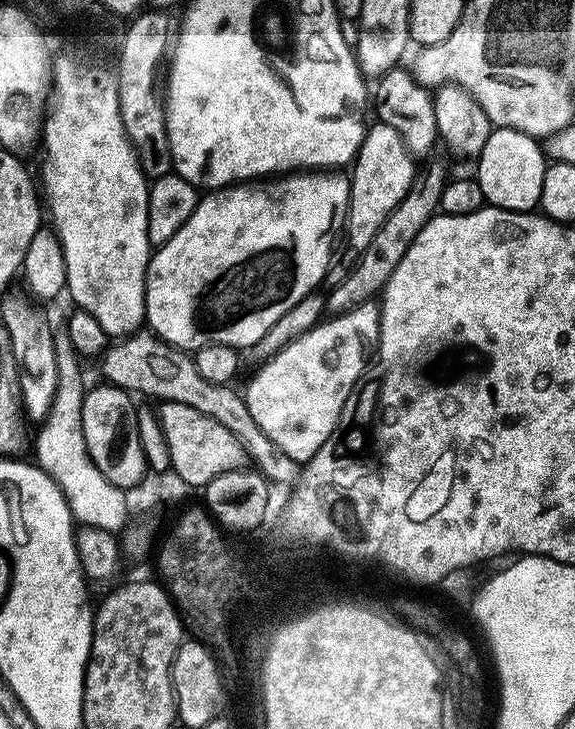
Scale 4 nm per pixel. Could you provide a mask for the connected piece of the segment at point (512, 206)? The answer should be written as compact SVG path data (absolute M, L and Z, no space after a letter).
M496 128L475 161L474 179L482 186L485 201L493 208L530 212L540 203L546 152L533 137L513 128Z

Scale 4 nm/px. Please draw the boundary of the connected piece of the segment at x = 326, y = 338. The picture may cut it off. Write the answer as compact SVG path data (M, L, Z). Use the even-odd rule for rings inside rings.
M369 302L360 304L357 308L352 308L349 312L341 312L333 315L331 318L325 319L323 322L316 324L306 334L302 334L298 338L294 338L292 342L281 348L280 351L275 352L267 360L259 365L260 368L256 372L256 377L248 384L248 389L243 389L242 395L246 406L250 410L250 414L254 414L254 422L258 422L258 426L265 432L271 440L273 440L280 449L285 452L288 457L297 462L307 462L314 458L314 454L318 454L320 447L330 438L330 434L336 428L337 422L340 420L340 415L344 409L346 398L350 398L352 387L355 386L364 375L366 367L366 359L364 360L364 340L360 335L375 337L380 330L380 306L379 303Z

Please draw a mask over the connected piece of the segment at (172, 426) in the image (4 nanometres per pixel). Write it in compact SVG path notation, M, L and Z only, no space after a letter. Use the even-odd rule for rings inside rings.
M180 398L161 403L159 408L158 419L166 438L172 463L171 471L177 472L189 489L203 489L205 484L218 478L218 474L239 468L245 463L243 446L238 438L234 438L234 434L230 434L230 430L226 430L226 426L222 426L222 422L214 422L214 418L202 414L192 404L184 404Z

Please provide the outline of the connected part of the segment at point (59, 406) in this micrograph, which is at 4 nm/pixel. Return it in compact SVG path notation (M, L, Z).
M60 334L56 339L57 354L57 390L51 393L52 405L48 408L48 417L36 436L35 463L62 490L72 519L85 528L101 528L107 532L119 533L128 521L126 514L125 489L114 486L94 466L86 450L86 438L82 434L82 402L86 391L84 376L80 373L81 359L74 350L67 334Z

